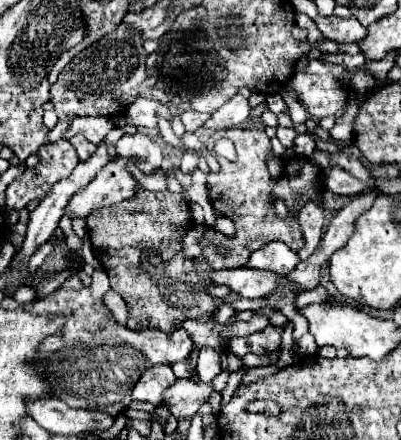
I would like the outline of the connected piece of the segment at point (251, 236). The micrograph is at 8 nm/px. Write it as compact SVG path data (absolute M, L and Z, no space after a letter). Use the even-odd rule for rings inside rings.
M254 126L254 128L248 128L248 130L240 130L240 128L218 130L218 132L214 132L214 134L208 138L206 148L208 148L208 152L210 152L210 154L218 160L218 164L220 164L218 173L209 173L207 175L207 190L208 196L210 196L210 202L212 202L212 206L218 210L220 216L228 216L228 218L236 224L236 234L234 234L232 238L224 236L224 234L218 234L218 232L214 232L214 230L208 230L208 232L204 234L204 238L202 238L200 244L204 246L204 258L210 262L210 266L216 268L216 270L220 270L220 268L242 268L242 266L248 262L248 258L250 258L252 252L260 250L262 246L266 246L268 242L274 242L274 240L280 240L280 242L284 242L286 246L290 246L294 252L298 252L298 250L304 246L304 238L302 238L298 220L292 218L292 216L296 214L294 200L298 200L298 202L300 202L298 208L302 208L302 204L304 204L306 200L316 200L316 198L318 198L318 194L320 194L320 190L322 190L322 182L320 182L320 180L322 180L322 174L320 174L320 168L318 168L316 164L312 164L308 158L290 156L290 158L286 160L286 164L284 164L284 176L282 176L280 180L272 180L270 174L268 174L268 170L266 170L266 156L272 154L272 150L270 150L270 138L266 136L264 126ZM218 138L230 138L230 140L234 142L236 154L238 154L236 162L230 162L230 160L226 160L226 158L222 158L222 156L218 156L218 154L214 152L214 144L216 144ZM292 174L296 174L296 180L286 180L286 178L292 176ZM270 198L274 198L274 200L276 200L276 198L284 198L286 204L288 204L288 208L290 208L290 212L292 212L292 216L286 218L286 220L276 218L276 216L274 216L274 208L272 208L272 204L270 204ZM218 248L226 248L228 252L226 252L226 254L220 254Z

